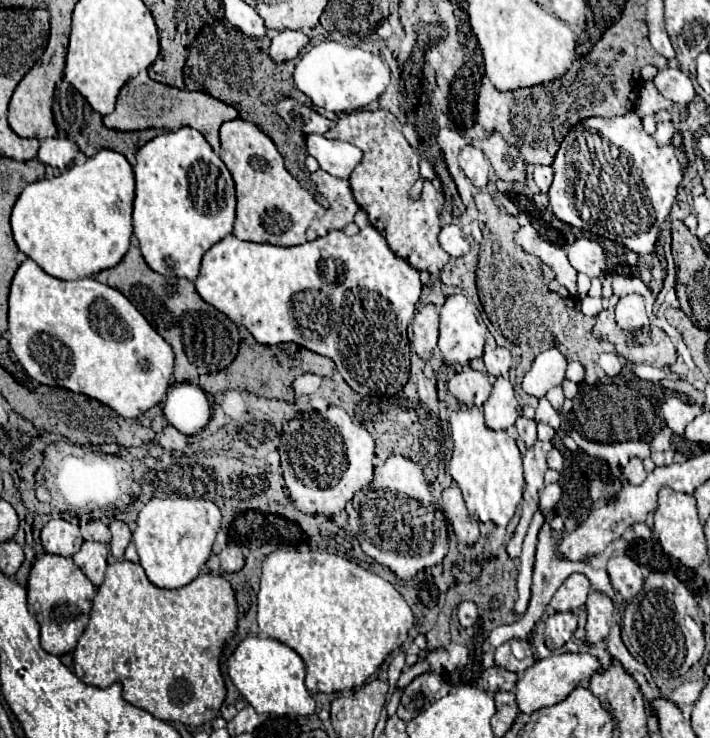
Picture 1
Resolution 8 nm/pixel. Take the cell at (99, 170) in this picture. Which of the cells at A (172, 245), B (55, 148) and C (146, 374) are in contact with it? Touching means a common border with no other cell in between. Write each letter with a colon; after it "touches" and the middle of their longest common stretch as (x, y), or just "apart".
A: touches (133, 200)
B: touches (67, 168)
C: touches (53, 275)

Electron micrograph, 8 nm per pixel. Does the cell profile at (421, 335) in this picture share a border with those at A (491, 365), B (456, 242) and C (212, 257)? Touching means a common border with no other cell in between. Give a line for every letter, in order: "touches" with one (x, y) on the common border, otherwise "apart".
A: apart
B: apart
C: touches (414, 315)

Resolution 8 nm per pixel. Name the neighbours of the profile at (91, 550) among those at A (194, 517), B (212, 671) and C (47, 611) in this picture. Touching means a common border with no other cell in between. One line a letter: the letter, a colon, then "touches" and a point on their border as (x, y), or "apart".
A: apart
B: touches (104, 575)
C: touches (83, 572)

